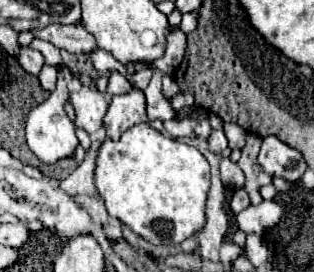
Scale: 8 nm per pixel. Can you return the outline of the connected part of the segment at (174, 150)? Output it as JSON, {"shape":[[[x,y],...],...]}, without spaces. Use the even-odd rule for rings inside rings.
{"shape":[[[137,124],[125,134],[121,140],[105,140],[97,154],[95,166],[95,186],[101,194],[109,216],[121,220],[135,234],[145,238],[147,242],[159,244],[181,244],[189,236],[197,234],[205,226],[205,200],[209,192],[209,162],[205,156],[175,138],[165,138],[161,132],[153,130],[149,124]]]}

